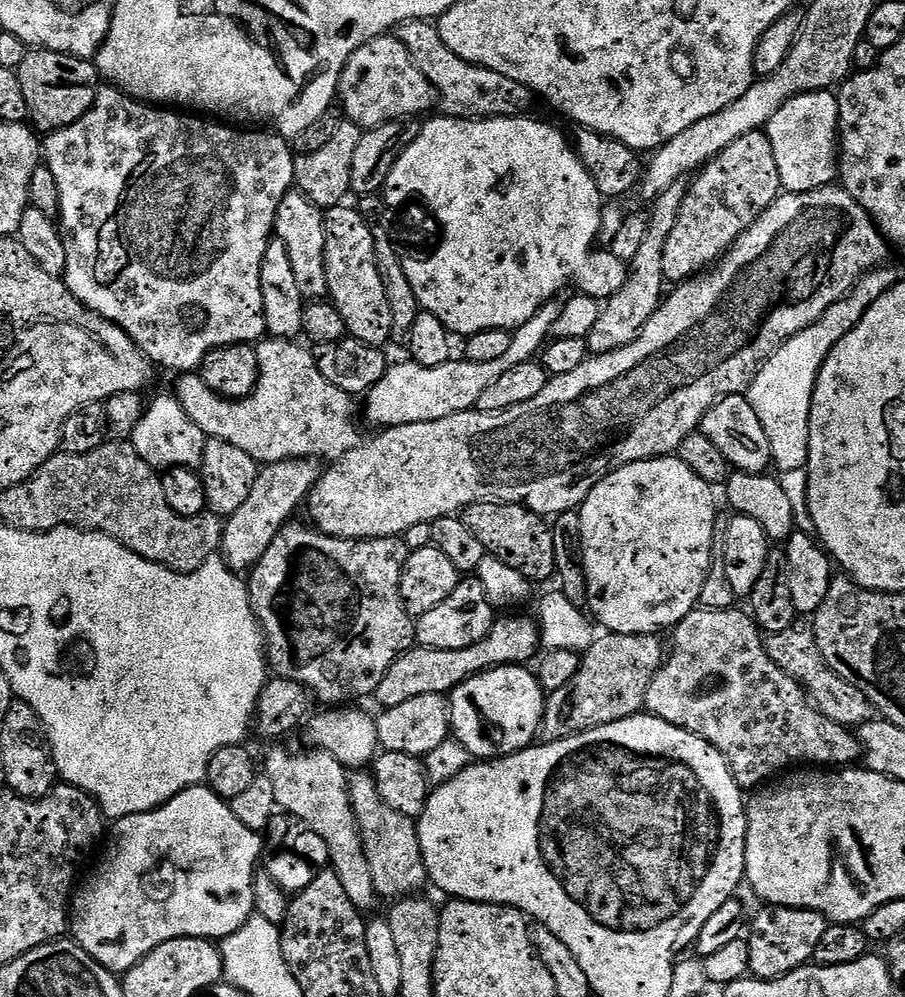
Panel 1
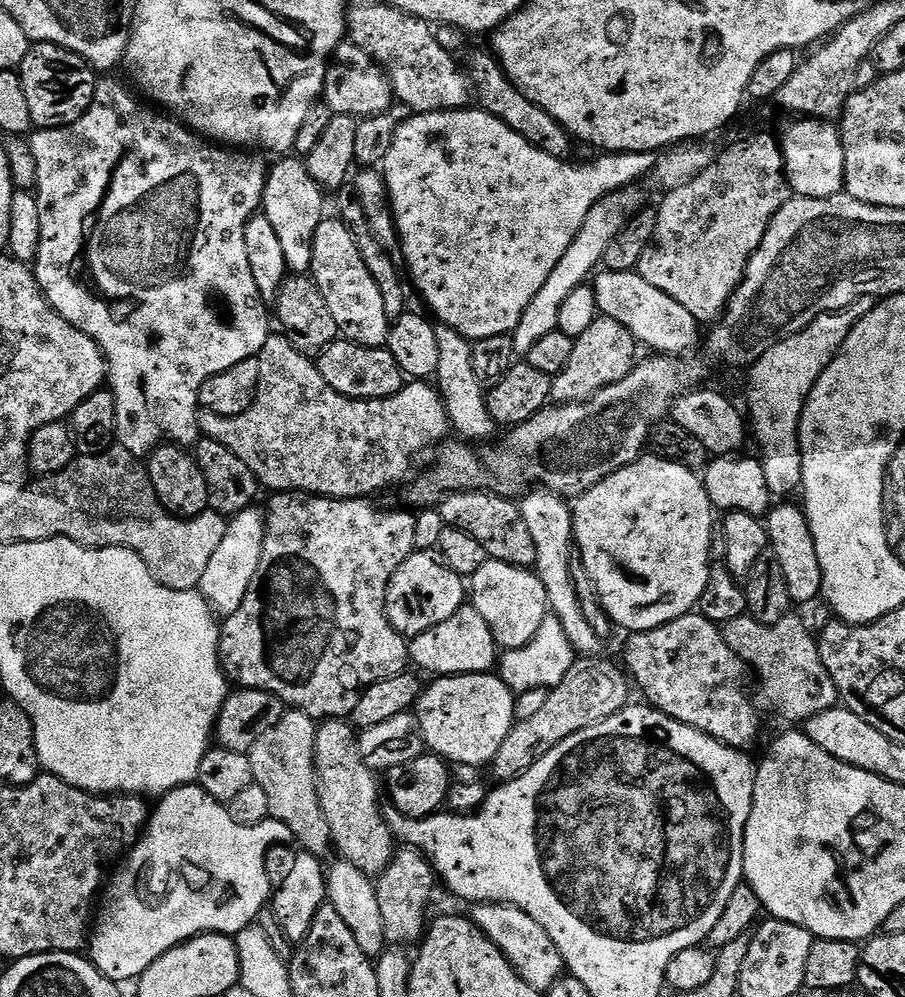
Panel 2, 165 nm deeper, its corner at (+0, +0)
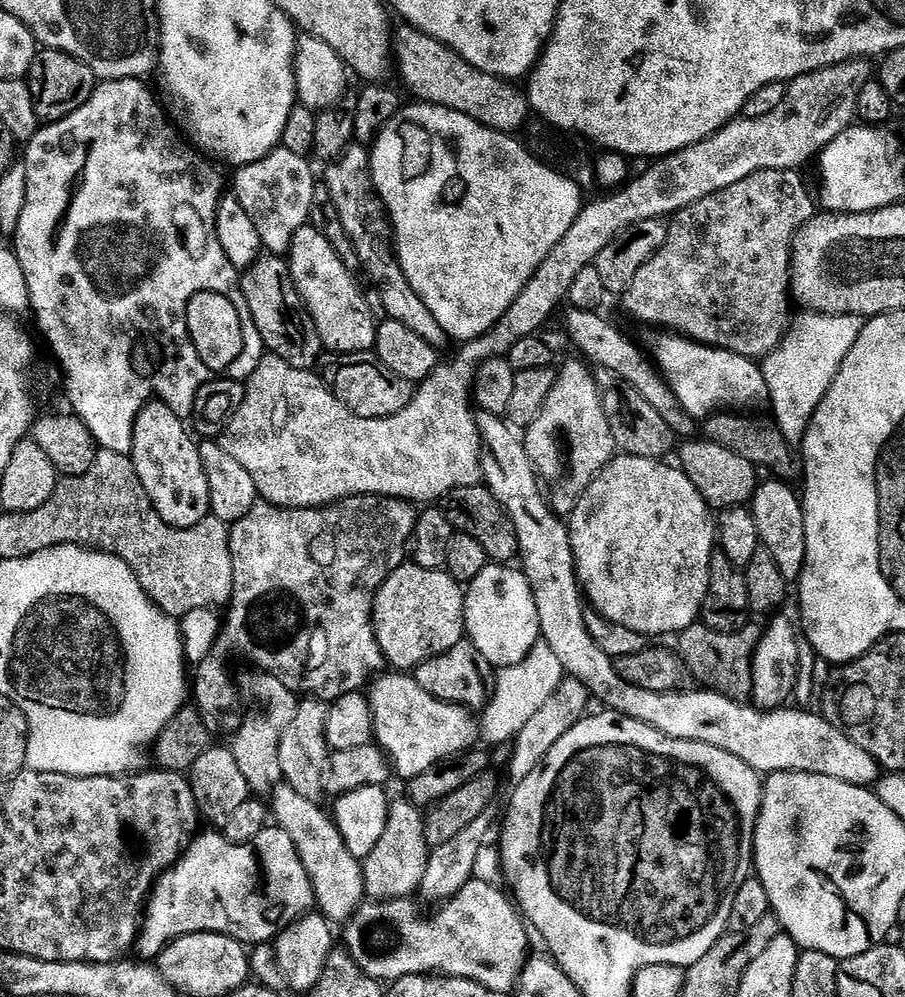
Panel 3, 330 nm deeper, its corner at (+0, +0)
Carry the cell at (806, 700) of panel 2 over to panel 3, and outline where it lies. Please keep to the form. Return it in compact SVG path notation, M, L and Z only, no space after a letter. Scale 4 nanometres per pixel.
M697 622L679 635L678 654L684 661L687 673L700 681L697 683L733 700L744 702L751 697L753 654L756 653L762 632L763 627L755 622L749 622L732 632L716 631Z

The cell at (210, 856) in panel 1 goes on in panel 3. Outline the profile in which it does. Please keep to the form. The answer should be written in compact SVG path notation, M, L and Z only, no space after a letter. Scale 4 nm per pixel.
M267 826L251 843L234 844L223 831L210 831L214 832L193 835L179 860L153 884L134 945L141 961L159 957L167 944L195 932L233 936L245 946L269 943L275 941L282 925L313 911L312 883L290 834Z

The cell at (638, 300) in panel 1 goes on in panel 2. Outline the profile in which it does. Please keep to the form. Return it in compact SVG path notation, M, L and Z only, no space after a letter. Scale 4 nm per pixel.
M597 315L596 321L582 335L575 337L572 358L552 381L552 400L556 404L579 404L594 393L626 378L637 363L638 339L622 322L609 316Z

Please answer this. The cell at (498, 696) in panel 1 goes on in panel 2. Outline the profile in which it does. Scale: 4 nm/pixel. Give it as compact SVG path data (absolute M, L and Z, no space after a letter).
M492 672L442 676L431 682L433 684L421 691L414 705L414 715L420 722L427 751L453 765L469 764L472 768L479 764L491 765L517 723L517 693Z

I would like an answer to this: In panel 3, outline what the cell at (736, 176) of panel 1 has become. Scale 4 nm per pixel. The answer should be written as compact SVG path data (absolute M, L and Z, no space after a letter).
M790 168L755 172L673 215L662 250L638 270L634 282L623 293L622 300L628 303L629 310L648 320L661 320L697 344L725 348L750 360L763 361L788 332L792 244L800 227L818 212L813 193L808 193L800 175Z

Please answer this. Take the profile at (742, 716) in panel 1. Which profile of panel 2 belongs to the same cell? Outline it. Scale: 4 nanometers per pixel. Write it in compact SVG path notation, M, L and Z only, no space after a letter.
M693 610L669 624L654 630L636 630L629 636L632 637L624 648L623 663L635 687L637 684L644 688L651 707L713 736L729 748L751 749L760 732L760 716L744 693L744 684L736 673L738 657L728 647L721 625Z

